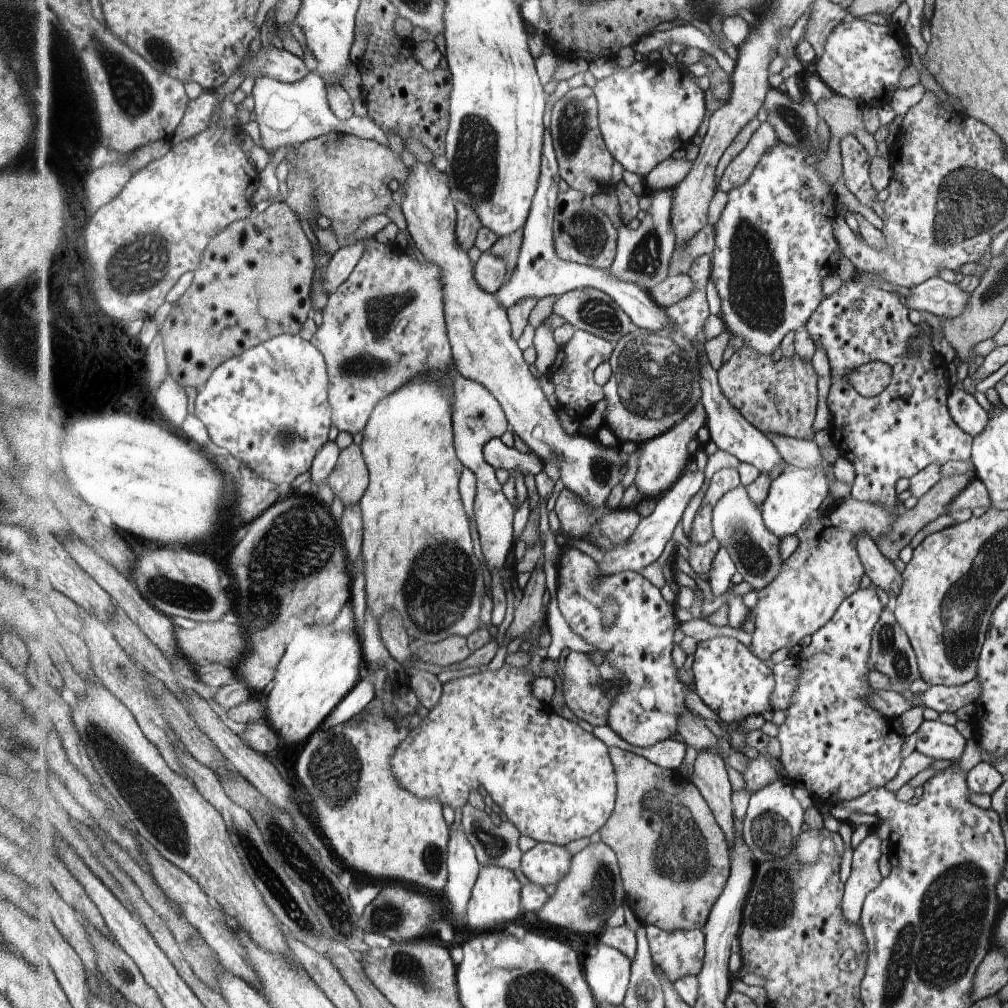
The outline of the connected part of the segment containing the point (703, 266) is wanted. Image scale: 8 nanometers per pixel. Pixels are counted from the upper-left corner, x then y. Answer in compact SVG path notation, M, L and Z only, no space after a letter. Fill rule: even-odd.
M704 255L695 260L694 266L688 273L695 284L694 292L689 294L687 299L681 300L666 310L667 317L672 323L672 329L652 332L639 327L615 344L614 354L609 361L612 367L612 376L609 381L604 383L603 388L606 400L609 402L606 409L606 427L614 434L619 443L641 446L650 439L663 435L683 422L702 401L700 347L706 345L706 325L712 316L709 302L707 302L707 282L711 275L711 258L709 256Z

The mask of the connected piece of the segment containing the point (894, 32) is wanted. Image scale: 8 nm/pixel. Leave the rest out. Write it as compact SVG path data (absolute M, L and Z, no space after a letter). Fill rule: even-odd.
M848 18L837 22L828 35L823 54L812 64L812 68L835 94L856 101L863 110L883 108L890 103L893 92L901 83L901 73L909 65L909 47L902 28L891 19Z

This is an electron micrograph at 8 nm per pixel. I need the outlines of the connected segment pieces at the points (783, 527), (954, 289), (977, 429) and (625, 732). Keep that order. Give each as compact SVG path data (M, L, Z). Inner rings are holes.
M789 465L787 470L771 481L769 494L760 509L763 524L779 539L783 536L796 535L804 528L807 520L810 520L811 516L818 512L819 506L823 504L827 494L829 494L829 478L827 478L824 466L816 470L804 470Z
M937 276L909 289L911 294L905 298L906 306L912 309L915 316L927 312L951 319L957 317L968 304L969 293L962 292L955 284L947 283Z
M953 386L948 405L955 425L972 438L979 435L987 425L989 414L977 404L973 395L963 389Z
M573 548L562 554L557 580L557 598L559 598L560 609L569 626L572 626L581 638L588 640L597 650L601 650L605 654L604 664L615 668L621 674L621 680L625 682L609 710L607 725L610 729L629 744L643 748L653 747L678 736L679 720L681 720L683 712L688 709L685 705L685 692L688 688L677 678L679 668L673 665L671 659L671 652L675 648L673 634L681 624L675 618L675 605L669 604L663 598L661 590L648 578L641 576L639 572L623 571L603 576L599 562L595 562L591 556ZM611 598L619 604L619 618L613 628L609 628L603 622L603 618L605 618L603 606Z

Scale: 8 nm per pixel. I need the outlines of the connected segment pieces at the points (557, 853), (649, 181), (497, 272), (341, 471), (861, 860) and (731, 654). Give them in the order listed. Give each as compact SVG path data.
M539 842L535 848L524 853L522 872L530 882L549 888L559 884L569 874L573 857L565 846Z
M669 158L659 164L646 178L645 188L647 191L658 189L675 189L688 175L693 167L692 162L682 158L675 160Z
M490 251L482 252L479 262L475 265L475 280L487 292L496 293L501 290L508 276L507 264L499 256L493 256Z
M351 443L343 449L339 457L339 464L337 464L335 470L330 474L329 480L334 496L341 499L345 508L362 501L362 498L366 495L366 490L370 486L370 469L363 456L362 444Z
M870 832L853 850L852 870L846 882L842 904L843 914L851 924L861 926L865 900L883 882L879 872L879 860L883 856L881 841L881 838Z
M717 636L707 642L698 642L691 667L695 674L694 690L703 703L727 724L741 722L753 714L761 715L763 712L771 712L773 711L771 696L777 688L777 682L771 668L766 662L761 661L751 649L735 637Z

